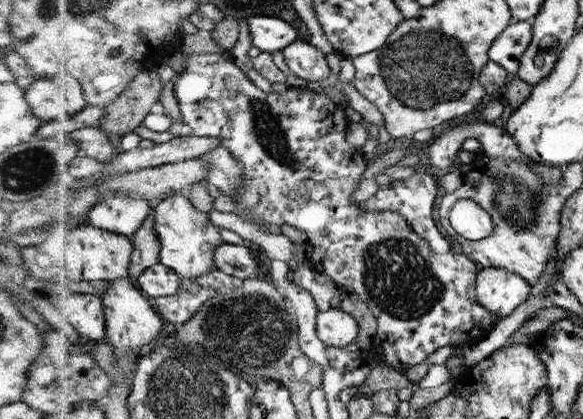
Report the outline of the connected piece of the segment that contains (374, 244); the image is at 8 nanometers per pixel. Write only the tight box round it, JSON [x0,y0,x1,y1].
[175,53,500,368]

